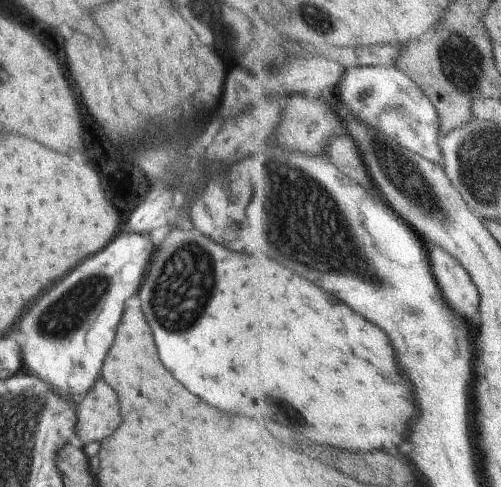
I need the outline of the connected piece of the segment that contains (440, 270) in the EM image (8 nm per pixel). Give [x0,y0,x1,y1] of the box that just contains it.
[429,244,482,326]

